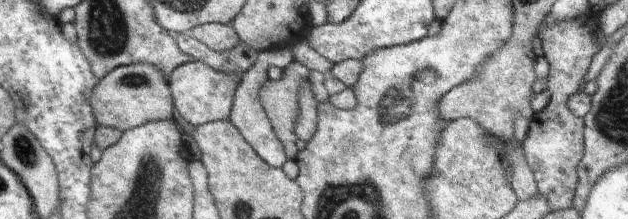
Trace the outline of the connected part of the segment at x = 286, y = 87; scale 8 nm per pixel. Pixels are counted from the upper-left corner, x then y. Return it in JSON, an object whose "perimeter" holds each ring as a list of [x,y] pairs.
{"perimeter":[[[293,61],[283,70],[283,76],[278,81],[268,80],[259,91],[259,98],[268,119],[270,120],[274,133],[282,142],[285,149],[285,154],[288,160],[294,160],[298,153],[296,146],[297,135],[295,134],[295,123],[299,114],[299,97],[298,89],[302,85],[302,81],[309,80],[309,69],[301,63]]]}

